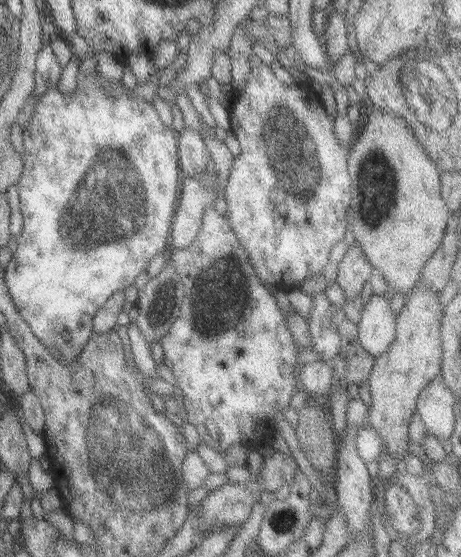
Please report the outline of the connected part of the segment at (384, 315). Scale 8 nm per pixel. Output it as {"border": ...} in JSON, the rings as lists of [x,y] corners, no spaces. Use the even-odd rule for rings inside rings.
{"border":[[[387,294],[370,295],[360,311],[356,328],[358,342],[370,356],[376,358],[386,351],[395,333],[395,316],[390,311]]]}

